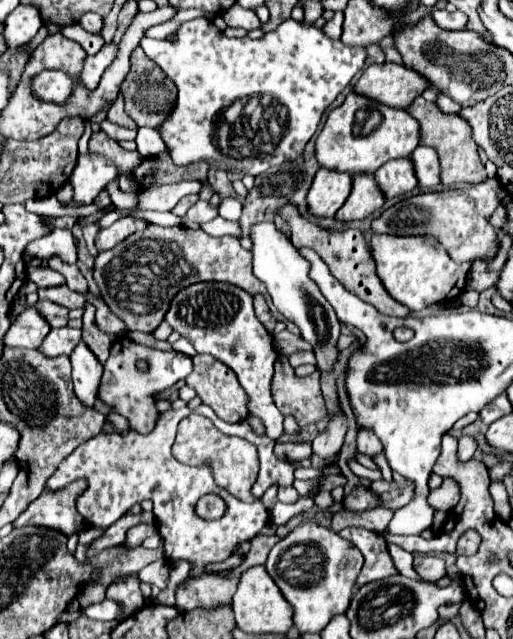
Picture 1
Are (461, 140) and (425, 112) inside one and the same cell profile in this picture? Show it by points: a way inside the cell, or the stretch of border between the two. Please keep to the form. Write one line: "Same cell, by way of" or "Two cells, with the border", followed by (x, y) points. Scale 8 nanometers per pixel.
Same cell, by way of (456, 139)

